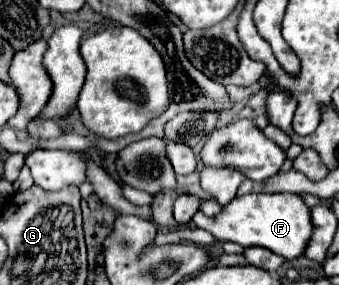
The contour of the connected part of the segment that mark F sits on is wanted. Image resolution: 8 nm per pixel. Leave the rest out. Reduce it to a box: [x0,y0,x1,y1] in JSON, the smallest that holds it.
[193,194,311,260]

